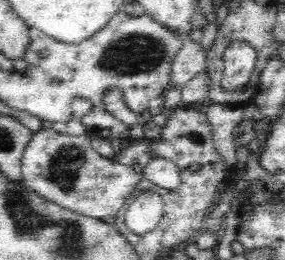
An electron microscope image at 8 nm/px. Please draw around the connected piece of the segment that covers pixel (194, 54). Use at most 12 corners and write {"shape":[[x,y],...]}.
{"shape":[[186,41],[170,68],[166,89],[183,89],[204,72],[201,43]]}

